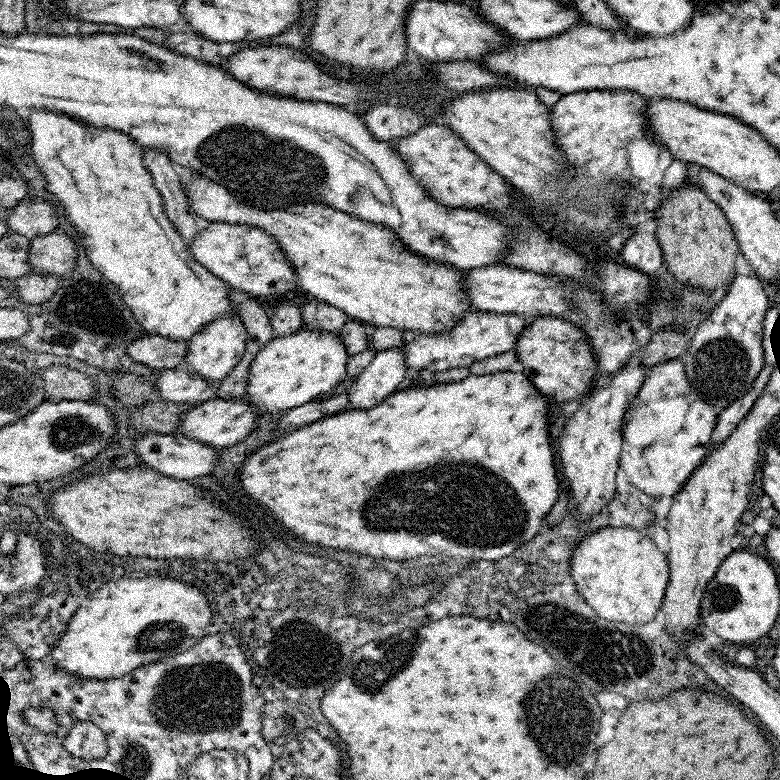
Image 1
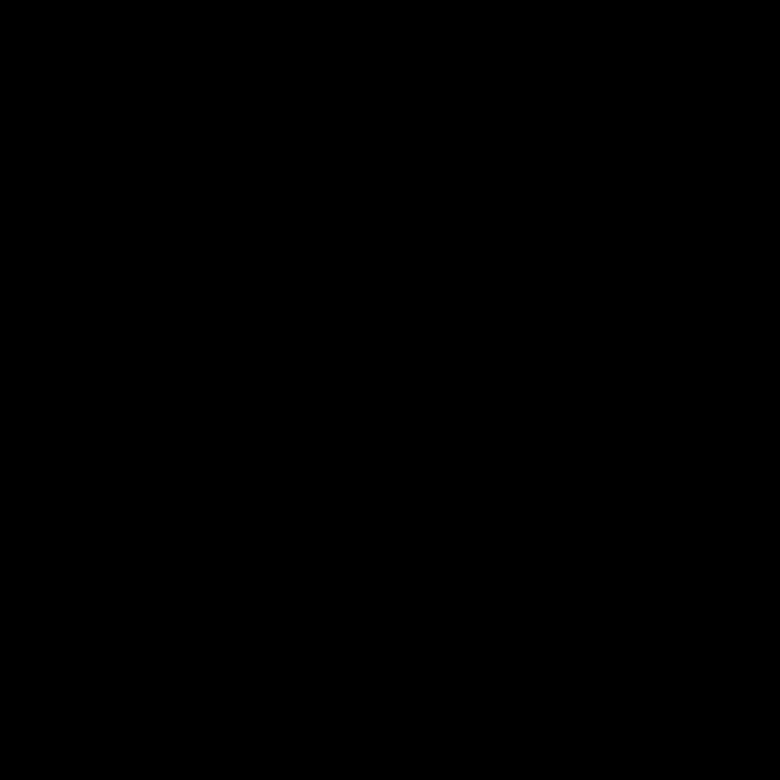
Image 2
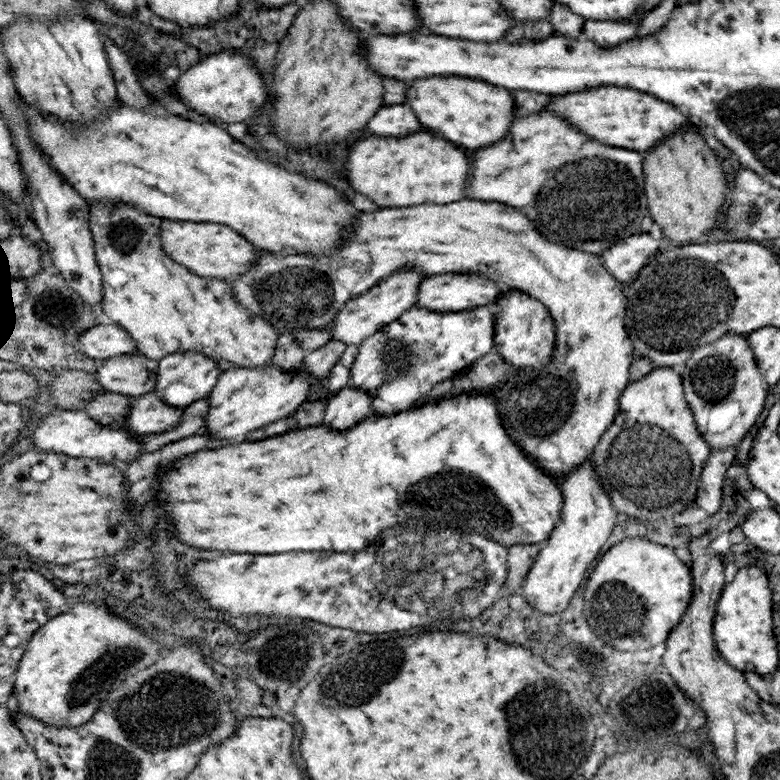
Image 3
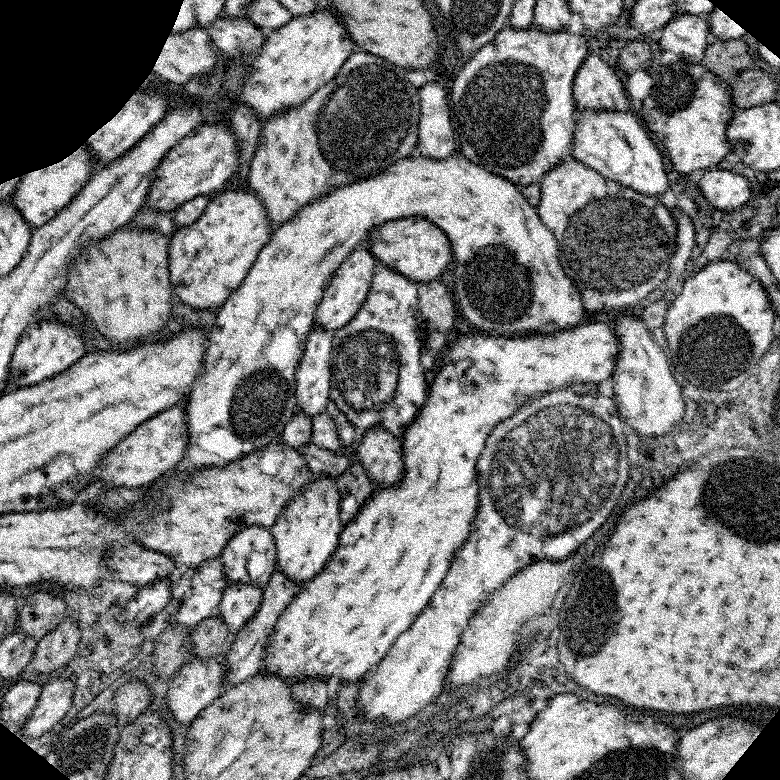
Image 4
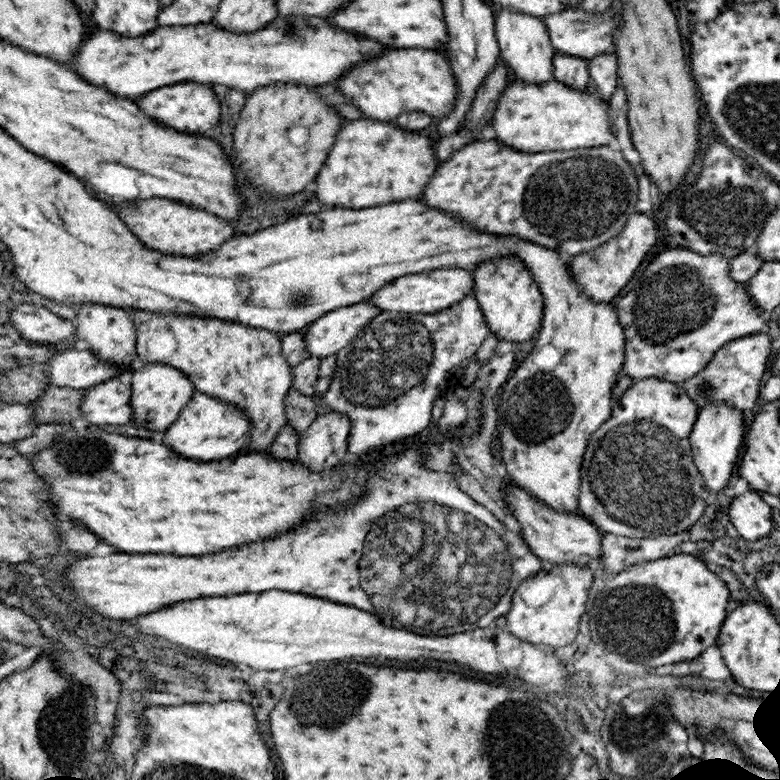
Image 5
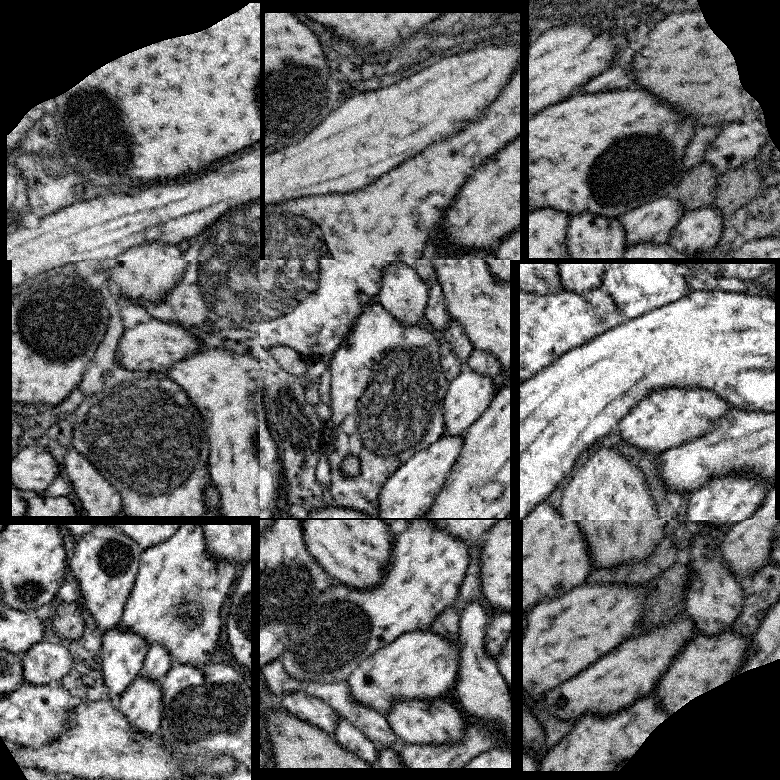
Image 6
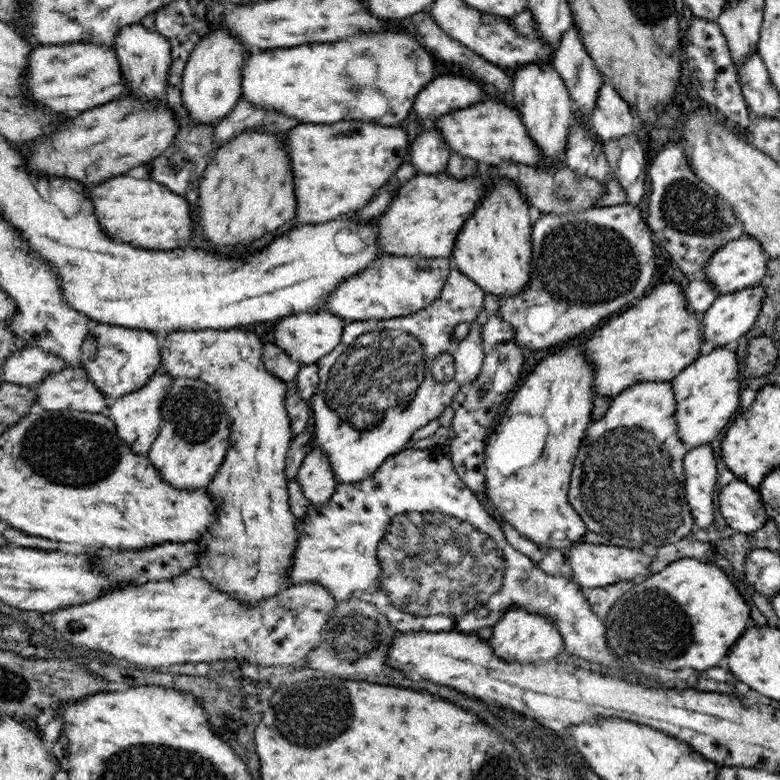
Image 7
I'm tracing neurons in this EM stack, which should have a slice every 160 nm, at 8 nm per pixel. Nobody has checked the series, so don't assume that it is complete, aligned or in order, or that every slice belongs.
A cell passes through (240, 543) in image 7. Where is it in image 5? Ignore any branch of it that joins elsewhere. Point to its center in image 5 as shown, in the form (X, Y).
(243, 366)

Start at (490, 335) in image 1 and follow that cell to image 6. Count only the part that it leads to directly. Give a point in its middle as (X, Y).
(388, 388)

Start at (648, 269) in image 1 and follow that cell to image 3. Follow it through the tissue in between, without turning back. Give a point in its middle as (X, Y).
(623, 261)

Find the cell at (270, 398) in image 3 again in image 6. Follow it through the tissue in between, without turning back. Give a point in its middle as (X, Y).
(533, 246)

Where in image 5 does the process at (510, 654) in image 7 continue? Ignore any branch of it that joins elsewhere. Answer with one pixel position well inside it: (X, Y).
(547, 608)

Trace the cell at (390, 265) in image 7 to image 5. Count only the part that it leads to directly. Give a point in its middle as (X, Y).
(426, 293)

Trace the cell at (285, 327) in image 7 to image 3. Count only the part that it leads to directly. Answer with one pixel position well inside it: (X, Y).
(362, 317)

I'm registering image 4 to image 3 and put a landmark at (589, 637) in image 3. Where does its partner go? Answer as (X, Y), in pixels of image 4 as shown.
(707, 392)

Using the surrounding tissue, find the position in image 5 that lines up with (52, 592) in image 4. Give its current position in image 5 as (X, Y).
(20, 256)

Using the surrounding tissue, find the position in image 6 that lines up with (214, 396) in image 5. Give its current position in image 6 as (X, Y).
(531, 296)

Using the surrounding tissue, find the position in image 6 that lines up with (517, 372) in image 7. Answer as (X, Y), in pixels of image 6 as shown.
(281, 470)

